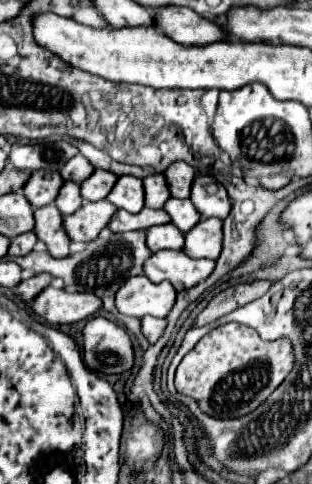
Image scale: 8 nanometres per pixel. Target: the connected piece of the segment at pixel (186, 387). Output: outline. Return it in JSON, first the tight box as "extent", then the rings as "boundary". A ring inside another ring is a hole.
{"extent":[175,322,295,418],"boundary":[[[237,322],[223,324],[209,334],[205,334],[191,352],[185,354],[181,360],[177,372],[175,372],[175,388],[179,394],[189,396],[197,400],[199,408],[215,418],[241,418],[253,410],[257,410],[271,394],[273,390],[287,378],[287,374],[295,366],[295,348],[289,338],[279,338],[279,340],[263,340],[253,328]]]}

